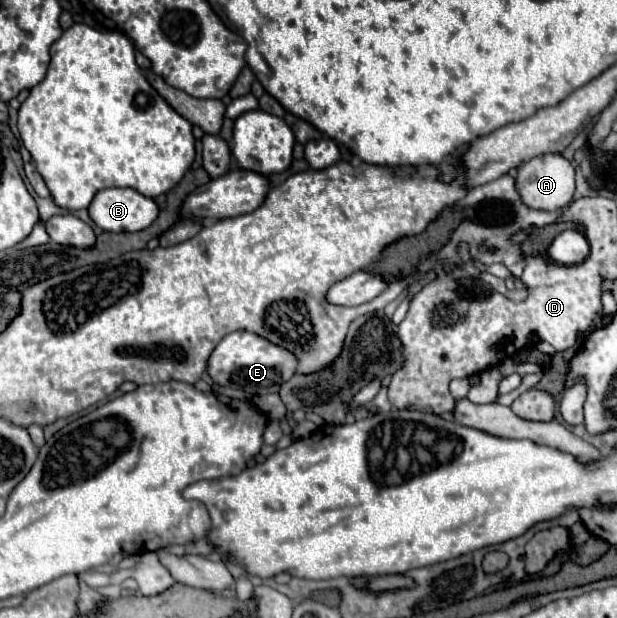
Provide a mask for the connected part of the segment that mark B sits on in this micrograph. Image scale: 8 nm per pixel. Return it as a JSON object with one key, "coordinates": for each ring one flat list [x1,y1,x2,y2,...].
{"coordinates":[[105,188,95,194,87,212,105,232,139,232,151,226,159,206,131,188]]}

